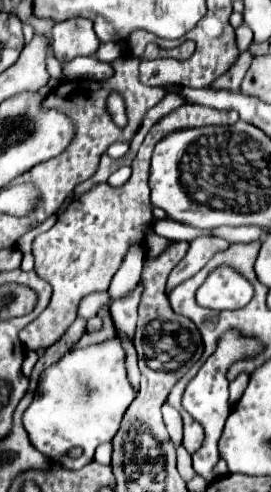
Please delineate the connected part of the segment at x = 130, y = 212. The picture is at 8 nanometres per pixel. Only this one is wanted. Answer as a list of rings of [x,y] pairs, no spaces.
[[[182,105],[180,109],[162,117],[150,129],[136,159],[132,161],[132,177],[124,185],[120,187],[111,187],[108,183],[94,185],[90,191],[86,191],[78,201],[74,201],[66,211],[58,215],[56,227],[52,227],[48,233],[38,235],[34,239],[32,243],[34,271],[42,279],[46,279],[54,291],[52,291],[50,305],[42,311],[40,317],[32,322],[46,329],[32,329],[32,323],[28,323],[18,333],[26,349],[50,347],[52,343],[56,343],[66,333],[70,323],[74,323],[74,309],[78,307],[78,301],[90,293],[108,291],[110,283],[106,283],[106,279],[112,279],[116,271],[120,269],[130,245],[143,245],[146,237],[152,235],[154,217],[152,217],[150,193],[146,185],[148,185],[150,155],[156,143],[164,139],[164,135],[170,135],[180,129],[206,127],[206,125],[232,125],[238,119],[239,114],[234,110],[219,111],[204,107],[204,105]]]

